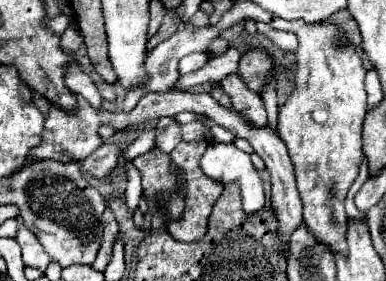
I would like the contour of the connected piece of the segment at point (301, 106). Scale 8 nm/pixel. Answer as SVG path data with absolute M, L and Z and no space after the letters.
M273 18L269 22L271 28L275 30L285 30L293 32L299 38L299 52L297 52L297 86L289 100L283 104L279 110L279 126L277 132L281 140L285 142L289 156L295 166L295 178L297 178L297 188L301 192L303 200L303 222L313 234L313 238L319 244L329 246L333 254L345 254L347 244L345 244L345 232L347 232L347 214L345 214L345 196L347 190L351 188L353 180L357 178L359 172L359 162L363 156L361 150L361 126L363 126L363 116L367 114L367 94L363 88L365 80L365 68L361 62L361 56L349 48L349 46L339 46L337 34L341 32L339 26L335 24L305 24L301 20L297 22L287 22L281 18Z

